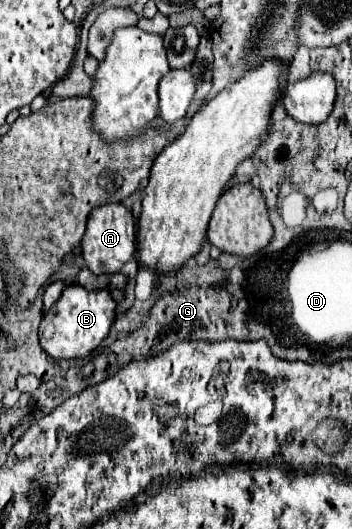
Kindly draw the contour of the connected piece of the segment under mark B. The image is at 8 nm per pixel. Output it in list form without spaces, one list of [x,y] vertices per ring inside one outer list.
[[[67,285],[59,301],[43,315],[39,327],[41,347],[53,359],[83,359],[87,357],[109,333],[115,319],[115,301],[109,291],[85,291],[81,285]]]

